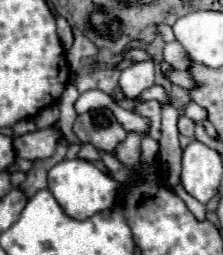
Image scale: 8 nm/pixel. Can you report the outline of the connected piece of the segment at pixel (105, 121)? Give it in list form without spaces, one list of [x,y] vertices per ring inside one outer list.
[[[90,111],[78,115],[74,121],[74,133],[80,143],[90,143],[100,151],[114,155],[116,147],[126,141],[128,131],[116,121],[110,111]]]

